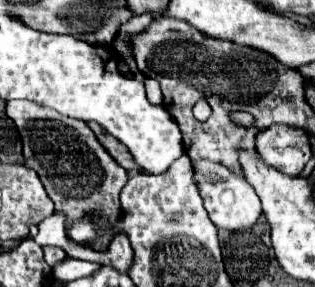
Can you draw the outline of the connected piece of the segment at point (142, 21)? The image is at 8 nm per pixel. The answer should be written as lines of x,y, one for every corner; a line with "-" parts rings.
151,16
131,18
131,20
127,20
127,24
125,24
121,30
123,30
123,32
141,32
149,22
153,22
153,20
151,20

